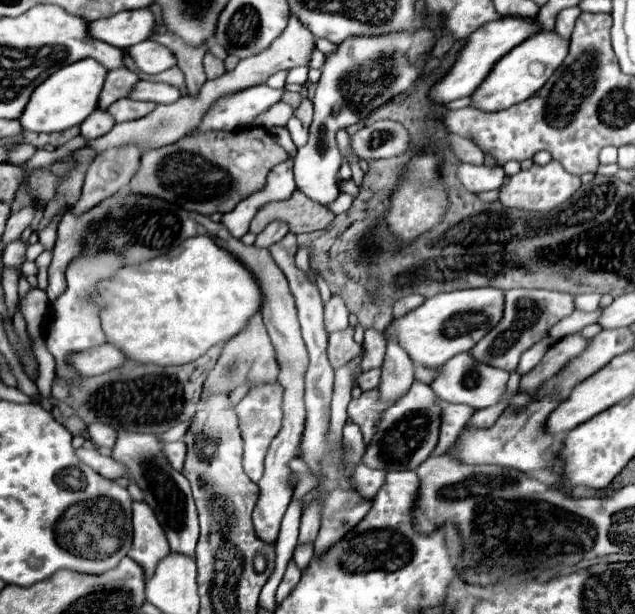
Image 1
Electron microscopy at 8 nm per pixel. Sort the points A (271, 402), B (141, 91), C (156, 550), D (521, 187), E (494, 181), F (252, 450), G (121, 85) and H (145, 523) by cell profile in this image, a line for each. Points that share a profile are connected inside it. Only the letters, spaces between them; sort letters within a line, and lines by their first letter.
A F
B
C H
D
E
G

